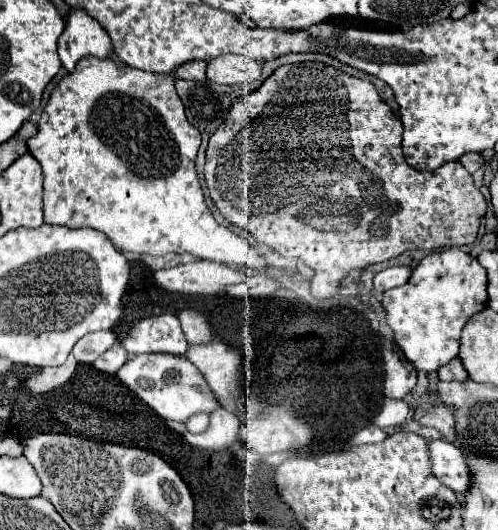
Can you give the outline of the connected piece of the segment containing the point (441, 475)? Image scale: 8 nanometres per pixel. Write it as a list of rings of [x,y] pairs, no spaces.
[[[432,440],[430,458],[438,480],[452,488],[456,494],[464,496],[464,492],[470,488],[470,468],[466,466],[464,452],[456,444]]]

